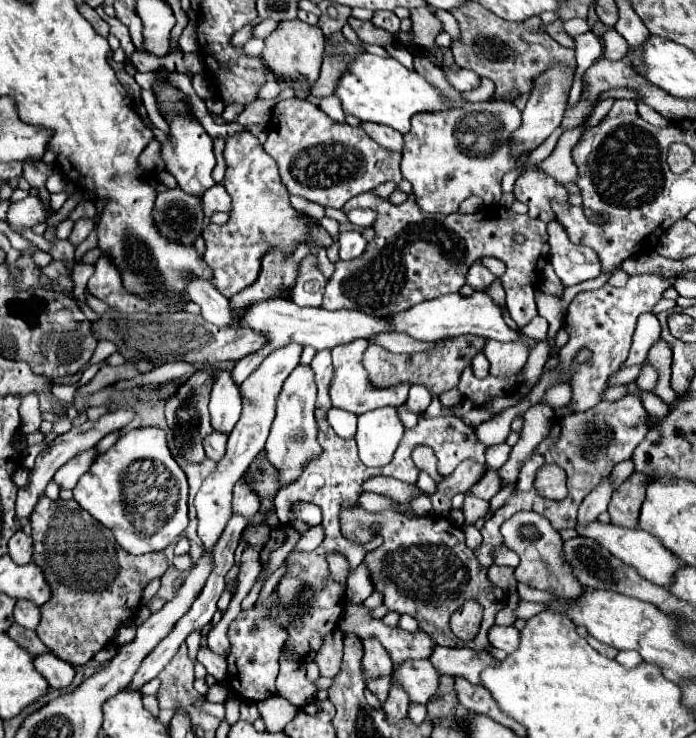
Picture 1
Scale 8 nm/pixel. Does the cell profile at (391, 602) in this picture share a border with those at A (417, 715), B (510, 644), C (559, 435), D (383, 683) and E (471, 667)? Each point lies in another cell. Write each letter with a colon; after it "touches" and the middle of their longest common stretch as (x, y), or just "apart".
A: apart
B: touches (487, 638)
C: touches (477, 561)
D: apart
E: touches (460, 646)

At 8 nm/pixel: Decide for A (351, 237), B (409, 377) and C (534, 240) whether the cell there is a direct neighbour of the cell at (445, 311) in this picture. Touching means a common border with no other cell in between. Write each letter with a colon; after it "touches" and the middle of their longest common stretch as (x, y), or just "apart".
A: apart
B: touches (461, 335)
C: touches (425, 300)

